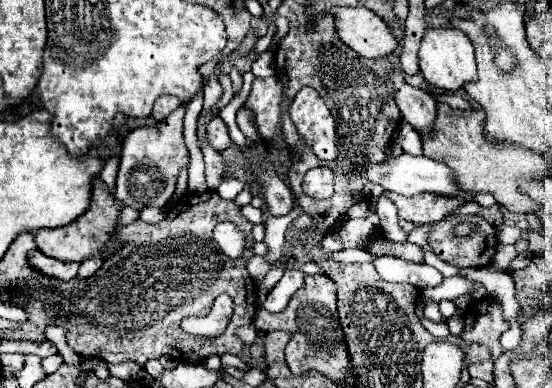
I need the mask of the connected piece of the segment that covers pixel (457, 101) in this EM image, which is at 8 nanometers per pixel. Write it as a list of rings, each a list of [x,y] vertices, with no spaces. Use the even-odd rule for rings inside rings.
[[[434,94],[434,98],[436,98],[436,102],[444,102],[444,104],[452,106],[452,108],[460,108],[460,110],[468,110],[470,108],[470,104],[458,94]]]

